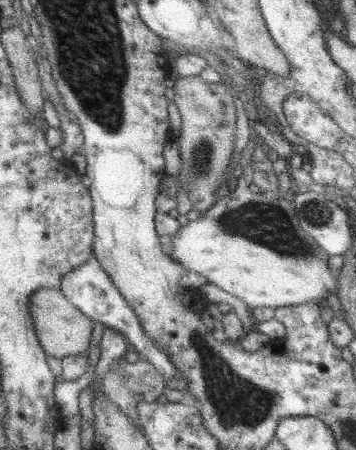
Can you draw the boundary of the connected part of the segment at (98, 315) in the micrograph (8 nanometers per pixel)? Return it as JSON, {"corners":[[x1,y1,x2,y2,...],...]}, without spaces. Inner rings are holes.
{"corners":[[94,250,91,258,76,269,67,271,60,280,60,290,63,296,71,302,81,313,85,314,91,321,102,323,106,327,112,327,121,333,135,352,155,368,164,378,170,380,177,375,175,365,171,363,169,356,157,348,144,332,139,318,135,315,133,308,123,299,123,296,113,284,111,277,103,270,103,267,96,259]]}

